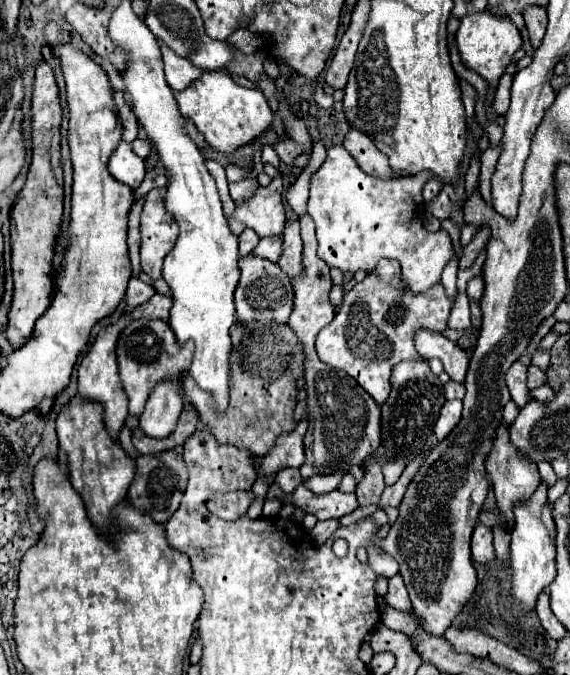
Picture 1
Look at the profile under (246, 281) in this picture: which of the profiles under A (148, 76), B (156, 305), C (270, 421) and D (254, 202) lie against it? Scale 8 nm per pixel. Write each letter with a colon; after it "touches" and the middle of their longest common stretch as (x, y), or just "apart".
A: touches (235, 288)
B: apart
C: touches (262, 322)
D: apart

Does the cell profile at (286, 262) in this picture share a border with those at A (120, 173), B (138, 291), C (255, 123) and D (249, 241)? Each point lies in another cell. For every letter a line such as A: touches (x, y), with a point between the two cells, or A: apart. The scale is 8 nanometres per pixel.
A: apart
B: apart
C: apart
D: apart

